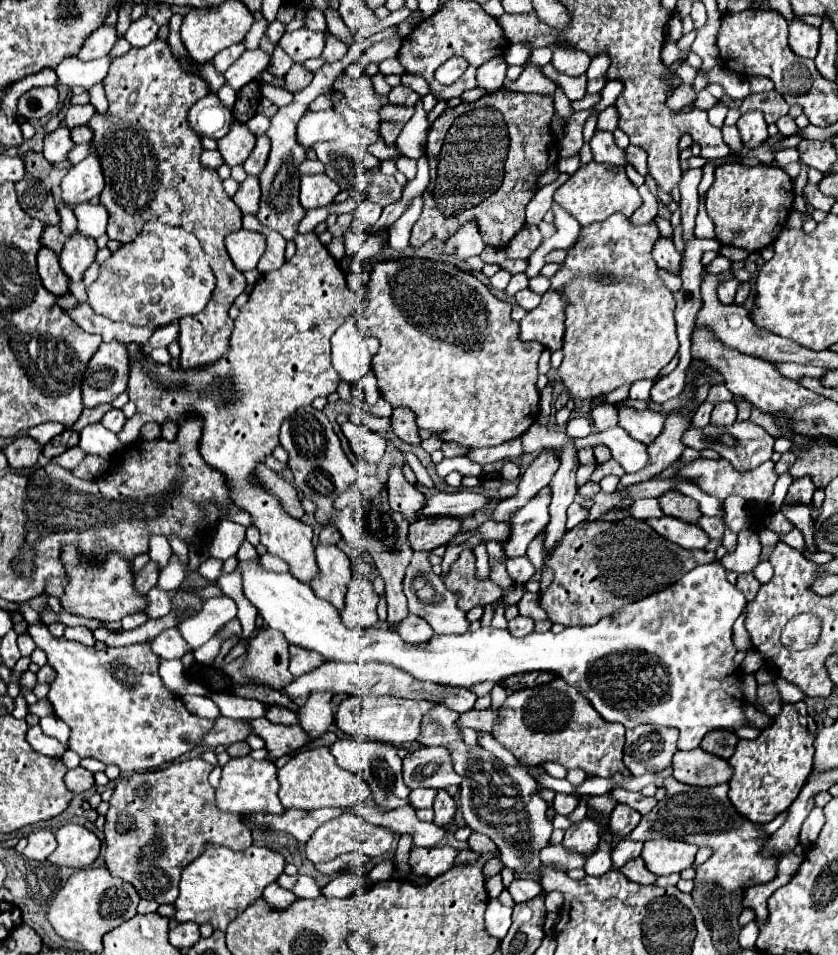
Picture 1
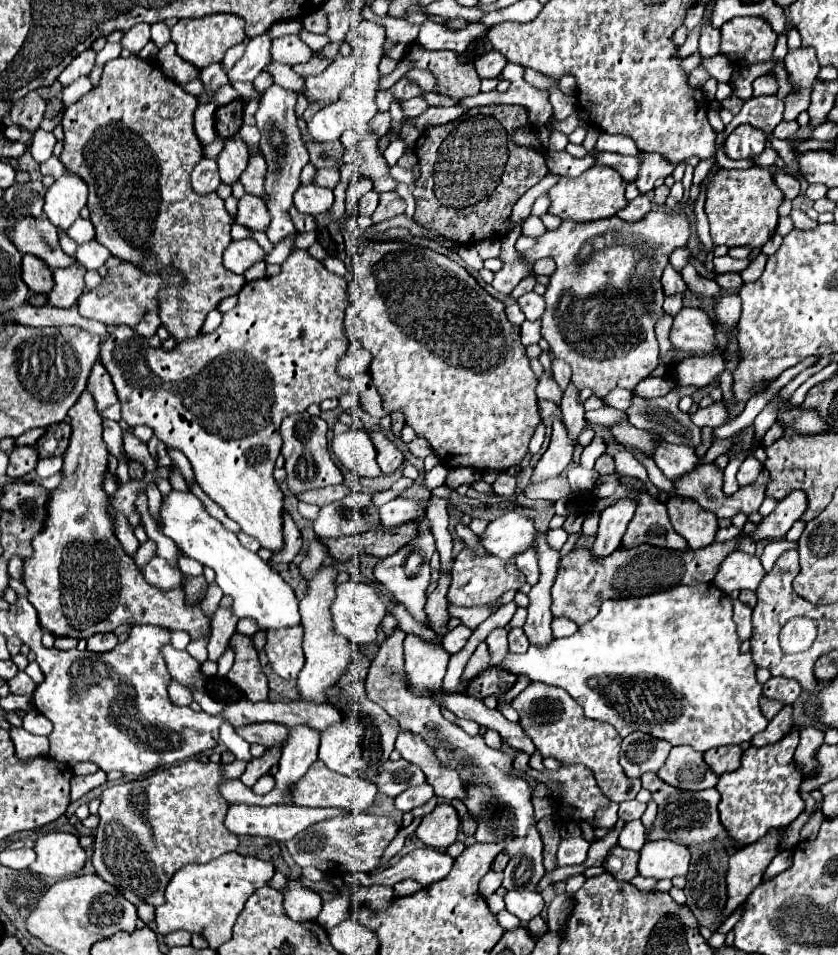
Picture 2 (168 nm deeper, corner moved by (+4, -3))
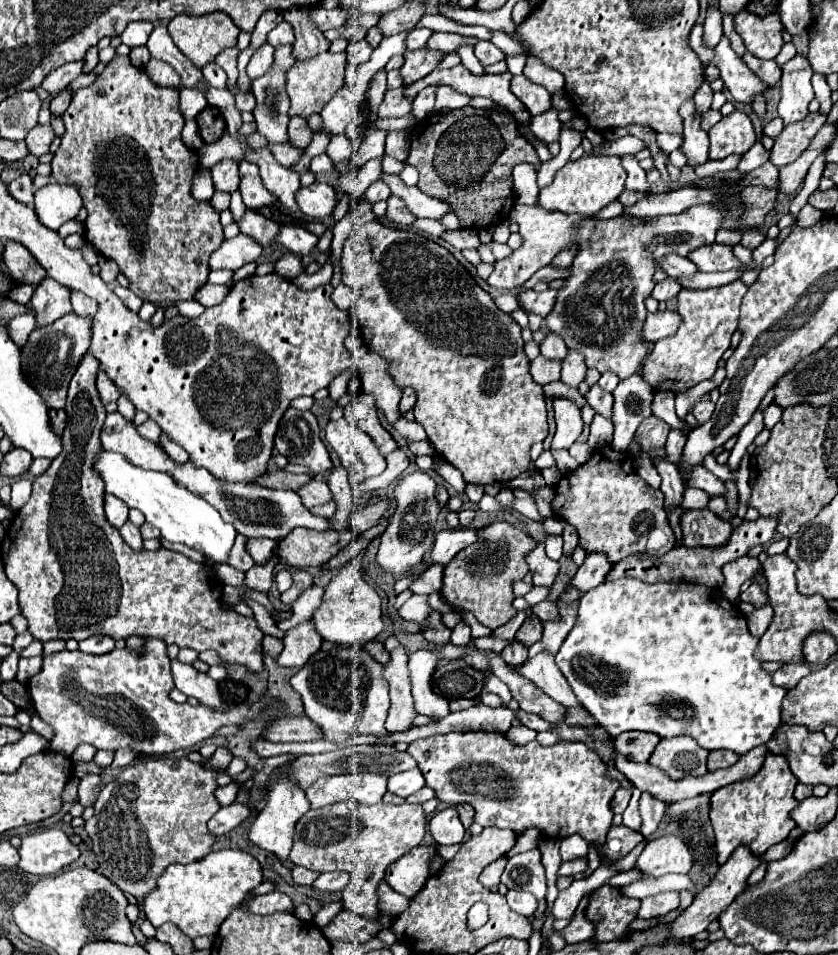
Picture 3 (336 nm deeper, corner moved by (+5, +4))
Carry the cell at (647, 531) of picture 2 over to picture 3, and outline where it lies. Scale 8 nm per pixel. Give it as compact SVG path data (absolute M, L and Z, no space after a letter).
M612 447L594 449L586 463L558 481L552 499L554 515L562 517L576 529L578 545L588 555L606 555L610 565L636 553L666 553L676 545L676 537L662 505L662 491L648 487L636 473L634 455L614 451Z

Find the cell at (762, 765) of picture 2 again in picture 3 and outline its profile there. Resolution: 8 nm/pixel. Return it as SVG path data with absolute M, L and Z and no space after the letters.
M768 753L768 763L764 763L764 771L760 771L756 779L732 783L728 787L718 789L710 797L710 821L716 835L718 865L724 865L738 845L746 845L754 855L762 855L768 847L788 837L788 833L796 827L796 823L790 819L790 811L798 805L798 801L792 795L796 783L796 775L788 771L788 761L784 757Z

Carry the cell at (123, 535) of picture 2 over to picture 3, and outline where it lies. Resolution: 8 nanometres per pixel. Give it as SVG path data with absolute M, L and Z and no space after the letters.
M106 495L104 499L104 511L106 511L106 519L118 529L122 527L124 521L128 521L128 507L124 507L124 503L120 503L120 499L116 499L114 495Z

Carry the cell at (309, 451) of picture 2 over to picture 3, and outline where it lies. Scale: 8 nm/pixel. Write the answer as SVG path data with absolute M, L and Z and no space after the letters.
M290 407L284 413L274 437L274 449L280 455L286 455L290 463L310 467L314 475L332 469L330 455L318 435L316 417L310 411L298 411Z

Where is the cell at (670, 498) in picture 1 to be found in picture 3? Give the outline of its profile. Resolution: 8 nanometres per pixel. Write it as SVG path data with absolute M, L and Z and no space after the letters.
M708 509L684 511L680 523L684 547L722 547L732 535L732 525Z

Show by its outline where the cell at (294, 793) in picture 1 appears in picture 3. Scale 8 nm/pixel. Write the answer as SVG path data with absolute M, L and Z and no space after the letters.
M346 773L322 777L312 787L306 789L306 797L312 807L324 807L346 799L372 805L380 803L384 793L386 793L386 777L376 773Z

